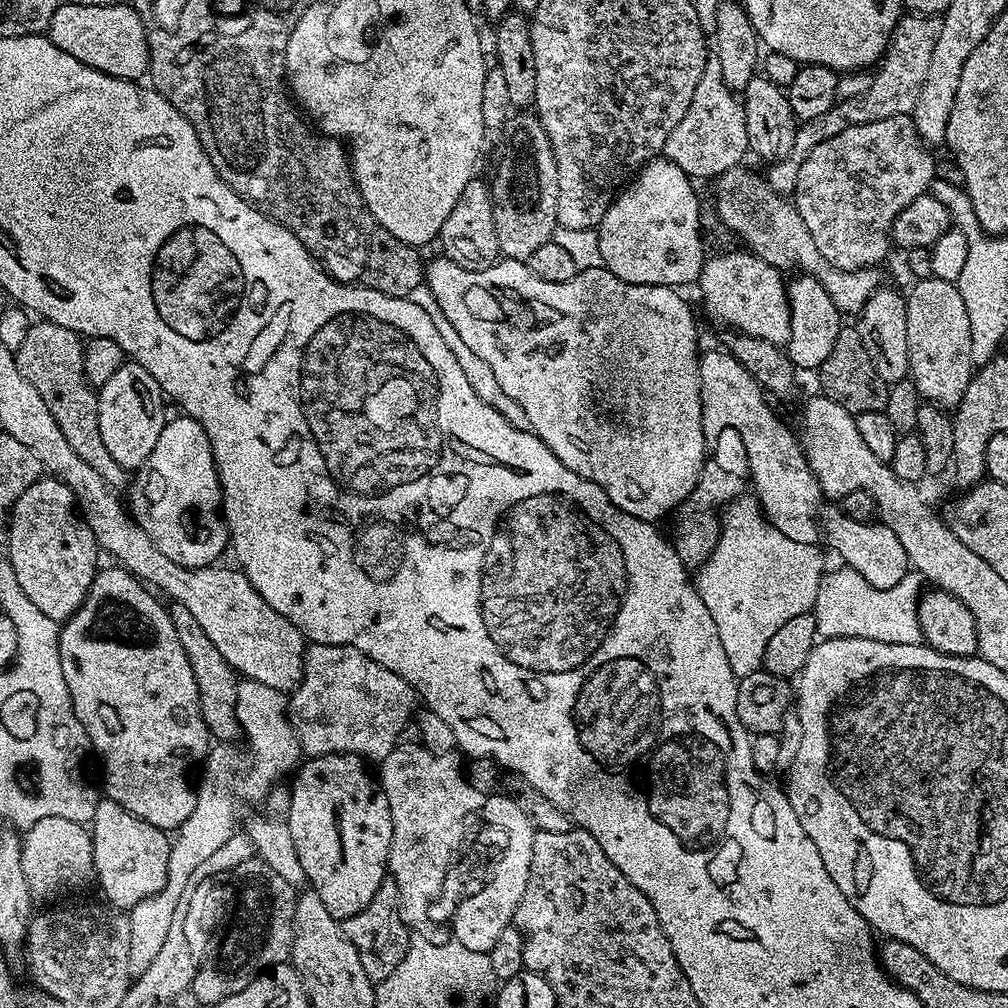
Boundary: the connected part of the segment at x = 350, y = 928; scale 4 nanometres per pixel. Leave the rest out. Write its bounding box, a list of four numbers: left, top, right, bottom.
[342,878,410,985]

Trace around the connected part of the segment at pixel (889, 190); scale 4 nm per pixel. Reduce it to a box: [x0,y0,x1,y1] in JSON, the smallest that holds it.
[794,115,937,272]

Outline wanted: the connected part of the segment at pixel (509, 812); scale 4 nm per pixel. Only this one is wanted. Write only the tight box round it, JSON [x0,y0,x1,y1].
[451,796,537,953]

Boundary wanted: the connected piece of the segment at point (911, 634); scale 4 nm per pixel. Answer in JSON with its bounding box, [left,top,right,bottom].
[812,566,922,644]

